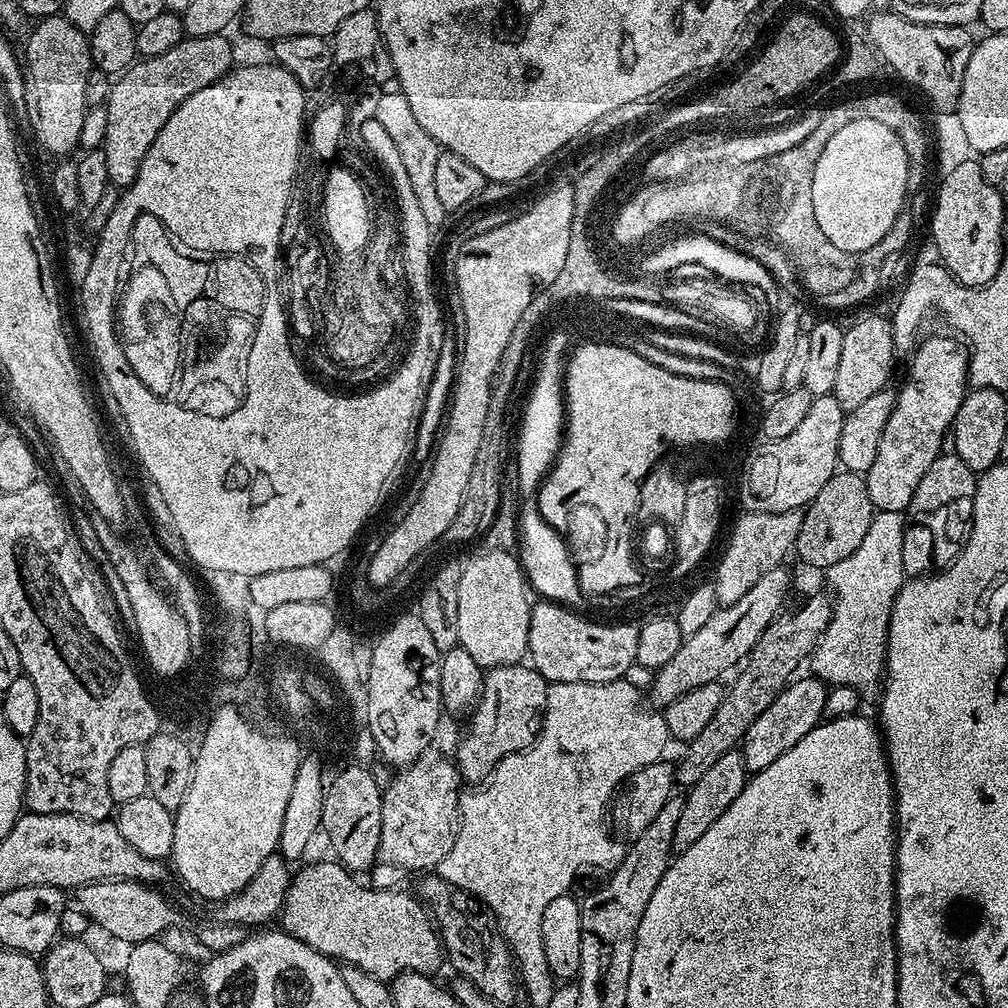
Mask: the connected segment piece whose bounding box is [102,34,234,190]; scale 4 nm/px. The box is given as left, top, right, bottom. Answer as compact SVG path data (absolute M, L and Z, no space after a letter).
M224 34L188 36L180 40L178 46L166 50L166 54L137 59L131 67L115 77L112 93L109 94L106 105L106 134L102 143L102 151L106 158L108 179L115 187L117 184L117 189L123 190L136 180L138 170L142 166L142 158L146 158L146 150L150 150L162 126L166 126L170 114L174 114L174 110L178 110L178 106L182 106L182 102L186 102L190 94L202 90L202 86L210 86L215 80L221 80L233 67L232 44L226 37L227 35Z

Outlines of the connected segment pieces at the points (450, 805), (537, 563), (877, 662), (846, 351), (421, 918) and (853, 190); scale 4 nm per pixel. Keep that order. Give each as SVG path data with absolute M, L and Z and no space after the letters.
M429 746L424 752L411 761L407 766L401 767L400 772L388 788L383 789L383 800L381 802L381 836L378 842L376 859L381 864L393 864L395 868L407 870L413 868L416 874L425 870L432 870L439 865L446 854L454 846L454 838L458 838L458 826L460 825L460 798L461 793L456 792L458 776L454 771L451 759L444 760L440 752L435 752L435 747Z
M532 504L526 507L523 505L517 518L520 544L518 559L525 571L529 587L547 601L576 610L580 609L586 598L580 587L575 564L572 562L571 552L568 550L567 541L563 535L542 518L537 505Z
M877 511L872 517L868 533L862 538L858 548L848 558L842 558L842 562L834 562L834 566L830 566L826 570L828 584L832 587L831 595L834 597L832 618L812 652L810 672L817 680L822 680L829 686L853 688L864 702L872 699L875 701L881 695L882 681L886 676L888 623L892 617L892 607L896 596L900 593L900 587L906 579L902 562L905 527L906 520L903 515Z
M860 316L852 325L844 328L842 354L838 354L838 374L834 374L834 390L831 395L845 410L867 402L872 395L885 391L892 376L892 359L897 359L892 326L880 316Z
M320 860L317 864L306 865L300 873L298 871L295 873L294 879L288 890L288 897L284 899L284 910L278 917L279 927L283 929L283 931L289 932L294 938L301 940L302 943L308 944L315 952L321 952L324 956L331 958L333 961L343 962L345 965L353 968L366 970L385 982L391 981L392 977L397 976L399 972L421 972L423 974L435 973L434 970L439 966L440 960L442 964L442 945L440 943L440 937L424 905L416 899L415 895L408 893L407 896L406 893L400 892L401 890L377 892L376 889L371 886L365 886L365 888L363 888L363 886L356 881L359 879L357 879L351 871L348 871L343 864L333 862L332 860L331 862L328 860Z
M873 120L850 122L850 126L842 126L842 130L838 130L838 134L834 134L834 138L830 138L830 142L826 142L826 150L822 150L822 158L818 158L818 166L814 170L814 218L816 225L822 230L822 234L826 234L826 238L830 238L830 242L834 242L834 246L838 250L842 250L845 254L852 254L852 252L859 254L870 246L874 246L874 242L878 242L882 238L882 234L886 234L886 230L890 230L890 226L894 226L898 214L905 211L904 196L908 195L908 155L898 134L894 134L894 130L882 126L882 122Z

